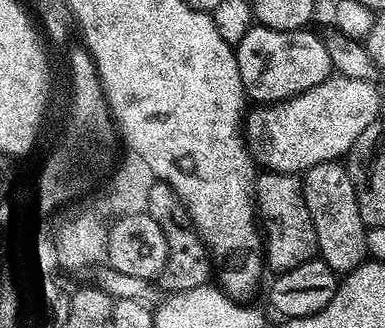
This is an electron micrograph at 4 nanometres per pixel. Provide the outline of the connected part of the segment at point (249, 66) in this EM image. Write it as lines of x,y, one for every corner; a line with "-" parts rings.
253,24
235,45
239,76
245,85
246,95
257,104
276,104
286,98
315,88
333,73
331,57
321,38
317,39
309,28
279,31
275,28

